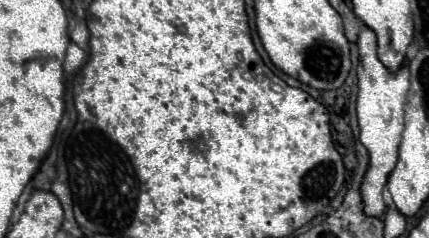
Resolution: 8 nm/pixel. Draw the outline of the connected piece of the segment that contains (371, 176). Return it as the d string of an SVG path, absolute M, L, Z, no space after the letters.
M366 26L360 30L358 50L360 50L360 64L356 68L356 74L358 74L356 112L358 112L358 126L360 126L360 142L368 150L368 170L360 186L362 204L364 204L366 216L382 218L388 208L382 194L384 194L388 176L392 174L398 162L398 142L402 138L402 118L404 118L410 80L408 80L406 66L400 68L396 74L392 74L386 66L382 66L382 62L376 58L376 36Z

